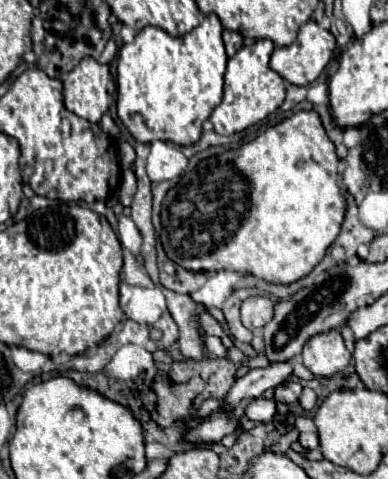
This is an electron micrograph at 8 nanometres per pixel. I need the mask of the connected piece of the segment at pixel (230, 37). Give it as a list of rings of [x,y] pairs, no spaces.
[[[223,31],[223,41],[225,41],[225,49],[227,49],[227,55],[233,57],[241,47],[243,47],[243,37],[235,31]]]

